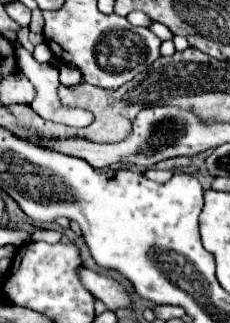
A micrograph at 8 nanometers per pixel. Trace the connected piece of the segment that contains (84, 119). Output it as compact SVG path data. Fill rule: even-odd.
M26 48L16 49L17 64L28 76L32 86L36 88L36 98L32 100L32 108L44 118L52 122L62 122L68 126L88 126L92 122L92 114L80 108L62 108L58 100L58 70L50 64L36 62L34 56Z

